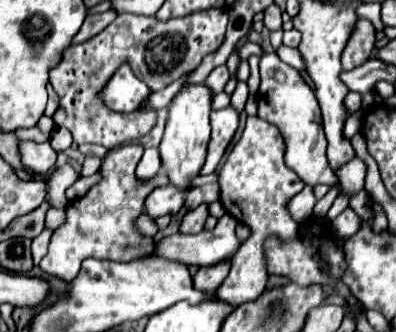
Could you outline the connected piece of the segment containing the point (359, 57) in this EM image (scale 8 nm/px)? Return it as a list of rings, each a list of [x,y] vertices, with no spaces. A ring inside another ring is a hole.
[[[360,19],[356,23],[356,29],[342,53],[342,67],[344,71],[350,71],[350,69],[356,69],[358,65],[364,65],[370,55],[372,55],[372,49],[374,49],[374,25],[366,19]]]

